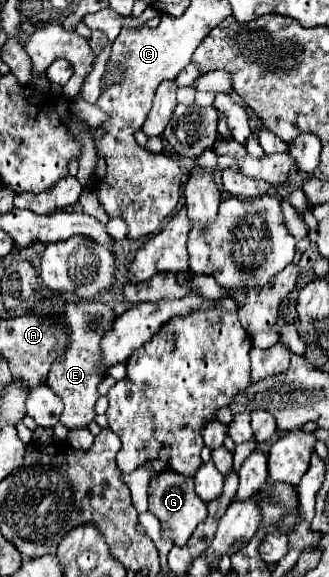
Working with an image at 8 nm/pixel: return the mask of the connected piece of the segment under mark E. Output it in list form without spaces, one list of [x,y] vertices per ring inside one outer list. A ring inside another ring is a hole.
[[[84,301],[82,303],[66,303],[64,309],[66,309],[64,323],[66,323],[66,333],[70,337],[70,347],[66,349],[64,355],[60,355],[54,361],[46,385],[54,393],[58,393],[64,401],[64,413],[62,413],[60,421],[68,429],[82,429],[82,427],[88,427],[96,417],[94,405],[96,405],[96,399],[100,397],[96,387],[104,377],[98,373],[98,365],[102,361],[98,343],[100,343],[102,335],[112,329],[116,315],[104,303],[84,303]]]

